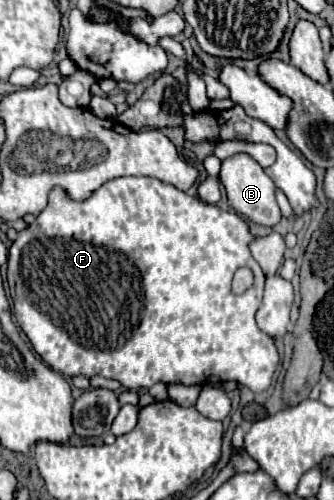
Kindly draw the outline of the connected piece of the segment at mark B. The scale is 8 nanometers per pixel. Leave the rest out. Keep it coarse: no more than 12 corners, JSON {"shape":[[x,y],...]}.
{"shape":[[248,153],[224,159],[228,203],[252,223],[274,227],[274,183]]}

